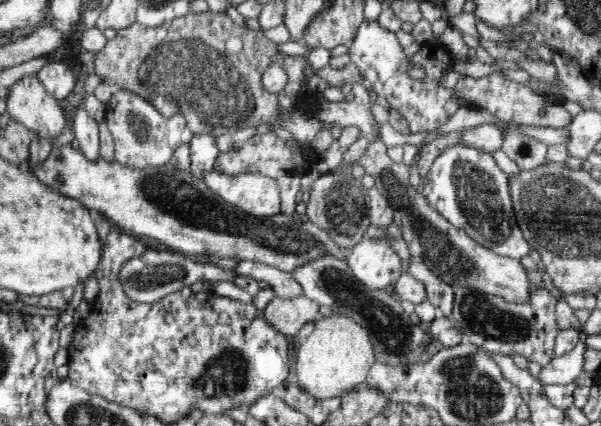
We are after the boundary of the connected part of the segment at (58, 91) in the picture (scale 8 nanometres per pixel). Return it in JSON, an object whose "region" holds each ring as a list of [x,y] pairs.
{"region":[[[48,62],[37,74],[44,89],[59,100],[65,98],[75,87],[75,77],[66,64]]]}

